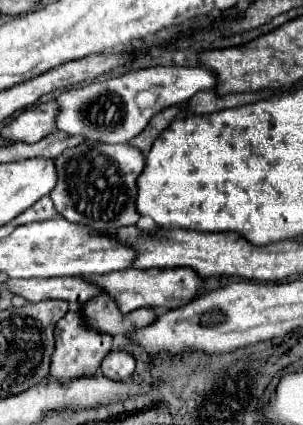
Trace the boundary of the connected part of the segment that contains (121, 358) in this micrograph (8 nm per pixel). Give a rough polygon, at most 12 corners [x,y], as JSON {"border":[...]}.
{"border":[[109,351],[101,371],[109,379],[125,381],[135,371],[129,351]]}

